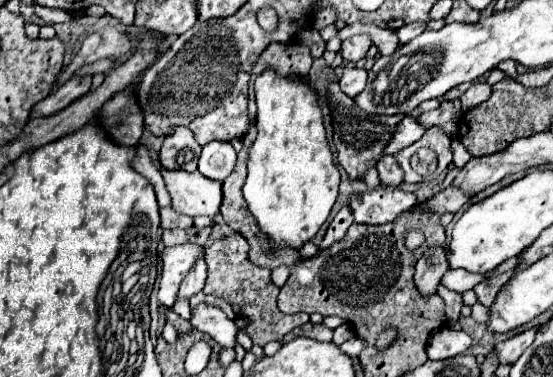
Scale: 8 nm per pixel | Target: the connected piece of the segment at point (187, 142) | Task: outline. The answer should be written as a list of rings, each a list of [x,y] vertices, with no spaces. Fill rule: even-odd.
[[[175,128],[175,132],[163,140],[159,162],[169,170],[195,172],[199,154],[201,146],[193,140],[193,132],[189,128]]]

